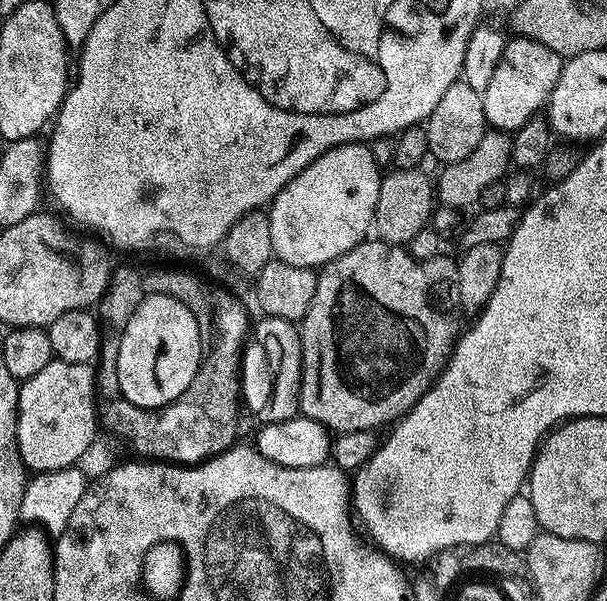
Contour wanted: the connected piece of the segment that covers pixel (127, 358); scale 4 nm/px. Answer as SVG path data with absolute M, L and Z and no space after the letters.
M166 292L144 296L139 304L133 305L126 328L122 331L120 354L116 358L121 396L141 408L162 408L176 398L180 398L180 394L184 394L184 390L196 377L202 360L200 328L196 324L192 310L188 310L184 302L180 302Z

